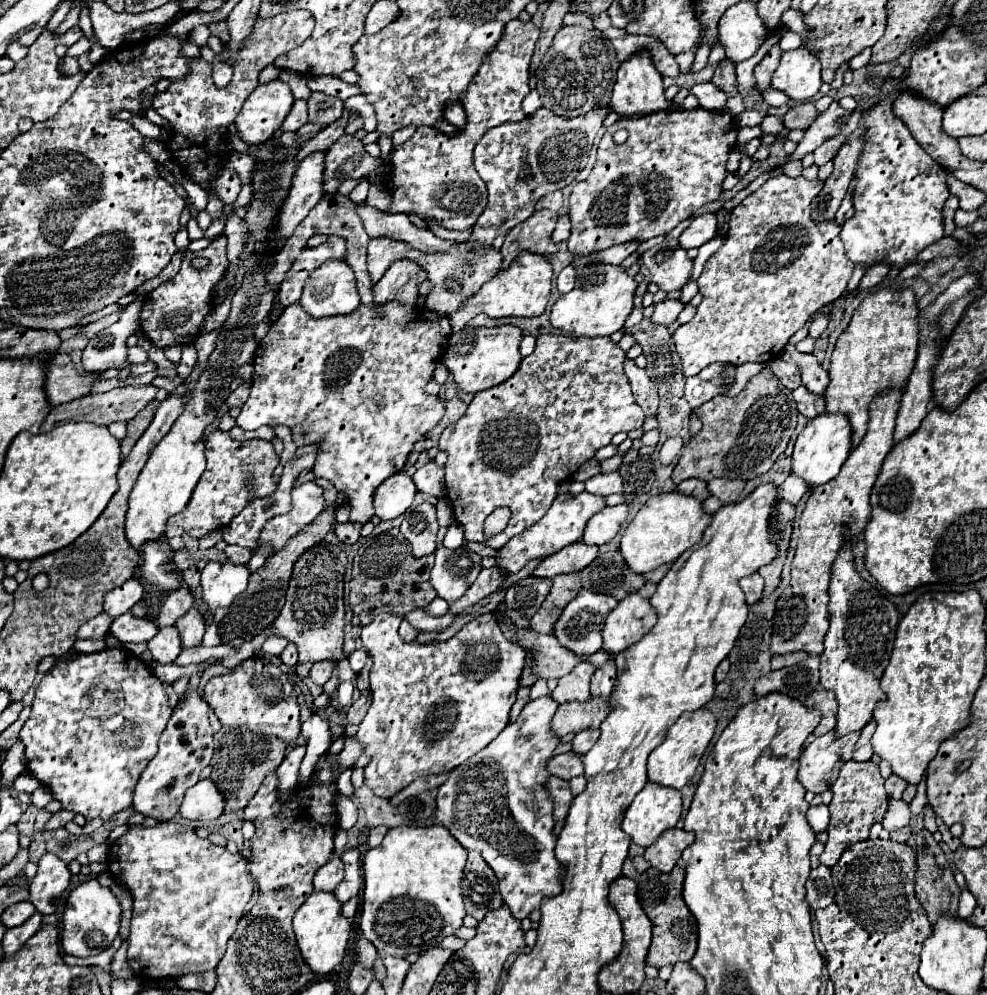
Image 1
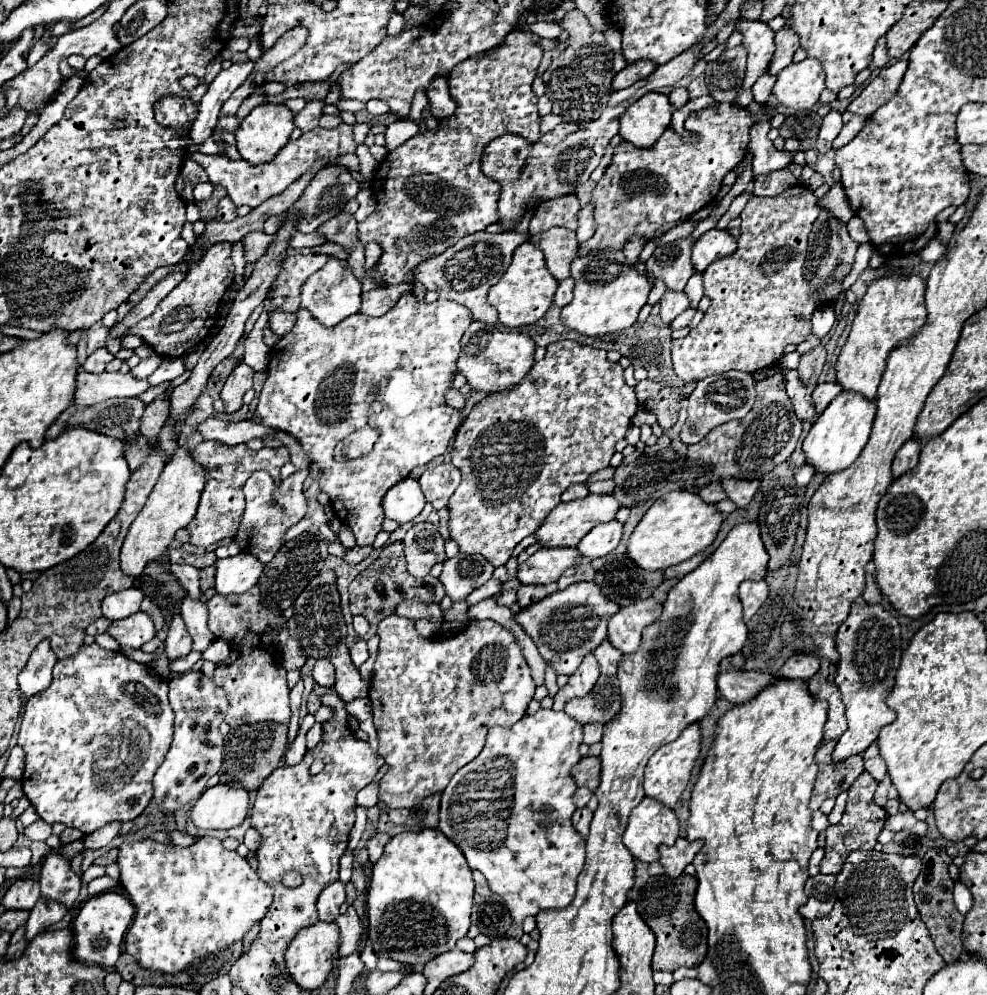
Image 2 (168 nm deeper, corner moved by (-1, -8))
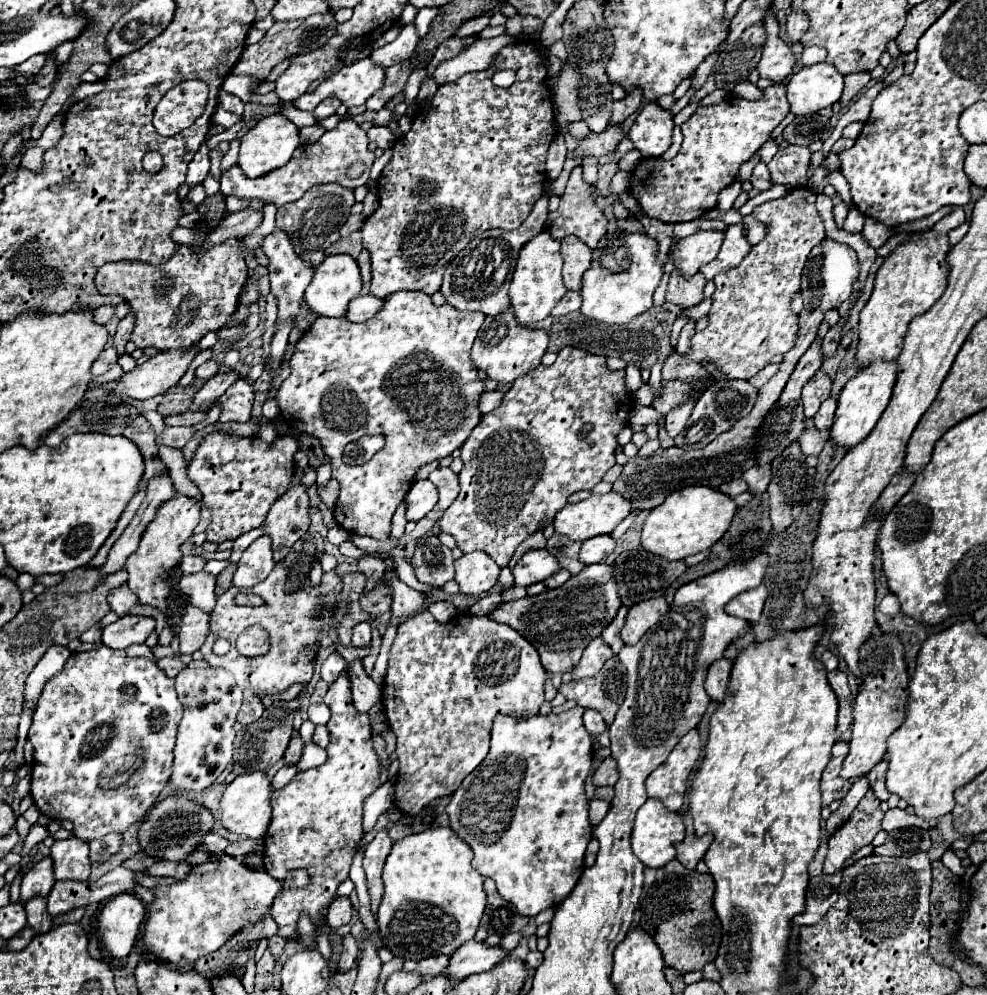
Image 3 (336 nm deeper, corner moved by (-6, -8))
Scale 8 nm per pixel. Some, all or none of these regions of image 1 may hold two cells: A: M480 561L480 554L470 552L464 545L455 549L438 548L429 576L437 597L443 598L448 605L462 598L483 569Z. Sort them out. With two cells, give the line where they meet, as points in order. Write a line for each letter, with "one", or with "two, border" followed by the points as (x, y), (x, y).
A: one

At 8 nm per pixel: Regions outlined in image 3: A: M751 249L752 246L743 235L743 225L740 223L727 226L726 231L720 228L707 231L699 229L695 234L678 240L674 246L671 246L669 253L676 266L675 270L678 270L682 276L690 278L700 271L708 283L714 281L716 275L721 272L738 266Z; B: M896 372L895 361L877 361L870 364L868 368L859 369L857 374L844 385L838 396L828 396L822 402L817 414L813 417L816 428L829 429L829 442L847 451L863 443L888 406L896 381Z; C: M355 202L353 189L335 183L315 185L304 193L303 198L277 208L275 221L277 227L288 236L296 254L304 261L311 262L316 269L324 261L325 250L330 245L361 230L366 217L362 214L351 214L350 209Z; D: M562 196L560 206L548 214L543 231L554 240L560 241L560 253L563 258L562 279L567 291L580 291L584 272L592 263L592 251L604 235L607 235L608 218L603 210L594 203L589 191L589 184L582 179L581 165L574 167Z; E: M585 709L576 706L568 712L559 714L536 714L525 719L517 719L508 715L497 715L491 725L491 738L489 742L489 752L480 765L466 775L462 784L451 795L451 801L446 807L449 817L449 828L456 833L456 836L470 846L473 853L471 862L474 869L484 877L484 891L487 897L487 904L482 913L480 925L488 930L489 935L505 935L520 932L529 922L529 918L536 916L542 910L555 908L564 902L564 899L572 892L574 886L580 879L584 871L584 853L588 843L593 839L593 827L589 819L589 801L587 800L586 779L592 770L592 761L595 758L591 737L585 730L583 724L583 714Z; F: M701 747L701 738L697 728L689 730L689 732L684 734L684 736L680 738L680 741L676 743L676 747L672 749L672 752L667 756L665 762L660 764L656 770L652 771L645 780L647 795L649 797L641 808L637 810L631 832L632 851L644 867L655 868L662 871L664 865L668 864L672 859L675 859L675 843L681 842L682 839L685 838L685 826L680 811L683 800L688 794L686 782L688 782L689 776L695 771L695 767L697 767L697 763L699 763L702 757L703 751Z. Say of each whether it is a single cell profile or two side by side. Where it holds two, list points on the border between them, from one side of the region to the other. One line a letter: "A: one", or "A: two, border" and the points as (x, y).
A: two, border (724, 231), (715, 257), (698, 270)
B: two, border (838, 396), (831, 426), (828, 428)
C: two, border (351, 214), (337, 231), (340, 238)
D: two, border (559, 240), (564, 236), (576, 236), (592, 249)
E: two, border (484, 877), (488, 876), (493, 881), (497, 892), (522, 916), (528, 919)
F: two, border (648, 797), (658, 799), (669, 809), (679, 812)

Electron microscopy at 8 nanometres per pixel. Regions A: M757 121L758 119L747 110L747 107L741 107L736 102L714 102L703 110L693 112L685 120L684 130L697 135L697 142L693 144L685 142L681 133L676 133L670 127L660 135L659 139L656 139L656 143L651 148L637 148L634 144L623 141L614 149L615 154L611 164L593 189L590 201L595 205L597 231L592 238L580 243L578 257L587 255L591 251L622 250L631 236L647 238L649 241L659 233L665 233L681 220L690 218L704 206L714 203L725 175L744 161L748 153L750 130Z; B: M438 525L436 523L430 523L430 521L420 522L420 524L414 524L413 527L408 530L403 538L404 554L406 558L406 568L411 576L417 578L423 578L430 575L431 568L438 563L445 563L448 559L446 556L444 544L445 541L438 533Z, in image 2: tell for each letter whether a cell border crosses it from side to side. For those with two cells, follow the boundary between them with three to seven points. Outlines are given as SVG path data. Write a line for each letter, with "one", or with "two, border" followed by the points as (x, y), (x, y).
A: one
B: one

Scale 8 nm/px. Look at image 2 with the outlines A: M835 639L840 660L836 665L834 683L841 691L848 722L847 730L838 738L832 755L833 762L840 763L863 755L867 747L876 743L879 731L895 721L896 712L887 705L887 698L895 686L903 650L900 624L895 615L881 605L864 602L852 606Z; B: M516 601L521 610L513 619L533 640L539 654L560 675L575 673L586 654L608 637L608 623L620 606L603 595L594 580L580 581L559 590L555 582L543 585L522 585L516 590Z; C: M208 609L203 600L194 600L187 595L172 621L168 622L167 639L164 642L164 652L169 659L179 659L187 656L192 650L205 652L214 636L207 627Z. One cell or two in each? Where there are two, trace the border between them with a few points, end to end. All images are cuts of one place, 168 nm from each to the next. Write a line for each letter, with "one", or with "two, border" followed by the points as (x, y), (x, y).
A: one
B: two, border (558, 589), (537, 601), (532, 601), (528, 605), (521, 607)
C: two, border (180, 613), (192, 640), (192, 649)

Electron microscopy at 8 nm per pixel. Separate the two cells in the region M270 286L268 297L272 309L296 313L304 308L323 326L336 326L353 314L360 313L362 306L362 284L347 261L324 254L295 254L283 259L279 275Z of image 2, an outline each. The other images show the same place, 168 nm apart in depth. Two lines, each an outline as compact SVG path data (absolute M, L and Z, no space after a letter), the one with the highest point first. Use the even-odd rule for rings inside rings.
M295 254L281 262L280 272L270 284L268 297L272 309L284 313L296 313L300 310L300 292L303 283L312 274L325 266L330 256L324 254Z
M330 257L323 268L317 270L303 283L300 292L300 308L311 312L323 326L333 327L350 318L353 314L360 313L362 306L362 284L356 278L347 261Z

